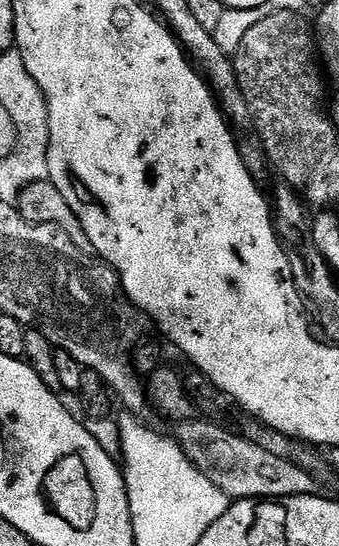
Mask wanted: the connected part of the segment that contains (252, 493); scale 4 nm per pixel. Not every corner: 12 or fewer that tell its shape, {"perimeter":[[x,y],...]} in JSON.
{"perimeter":[[204,419],[175,440],[230,499],[314,492],[310,473]]}

